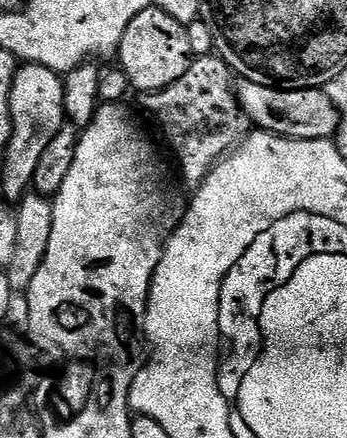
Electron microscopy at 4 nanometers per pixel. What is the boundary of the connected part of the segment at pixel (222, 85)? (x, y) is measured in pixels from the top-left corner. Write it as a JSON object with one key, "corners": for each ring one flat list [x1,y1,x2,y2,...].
{"corners":[[196,57,192,60,189,71,185,71,185,75,177,79,177,83,169,83,169,87,142,98,148,115,159,124,159,129,179,164,179,173,188,185,188,190,198,189,212,169,249,132,249,118,239,106,237,85,231,80,232,71,222,57]]}

